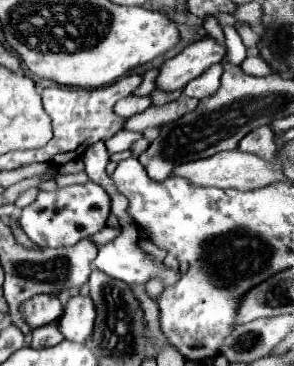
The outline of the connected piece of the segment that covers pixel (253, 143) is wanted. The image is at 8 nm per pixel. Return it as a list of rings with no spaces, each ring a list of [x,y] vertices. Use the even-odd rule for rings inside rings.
[[[258,127],[254,131],[250,131],[238,145],[240,151],[248,151],[248,153],[254,153],[258,157],[264,157],[264,159],[272,159],[274,153],[278,151],[278,145],[276,145],[276,135],[270,127]]]

